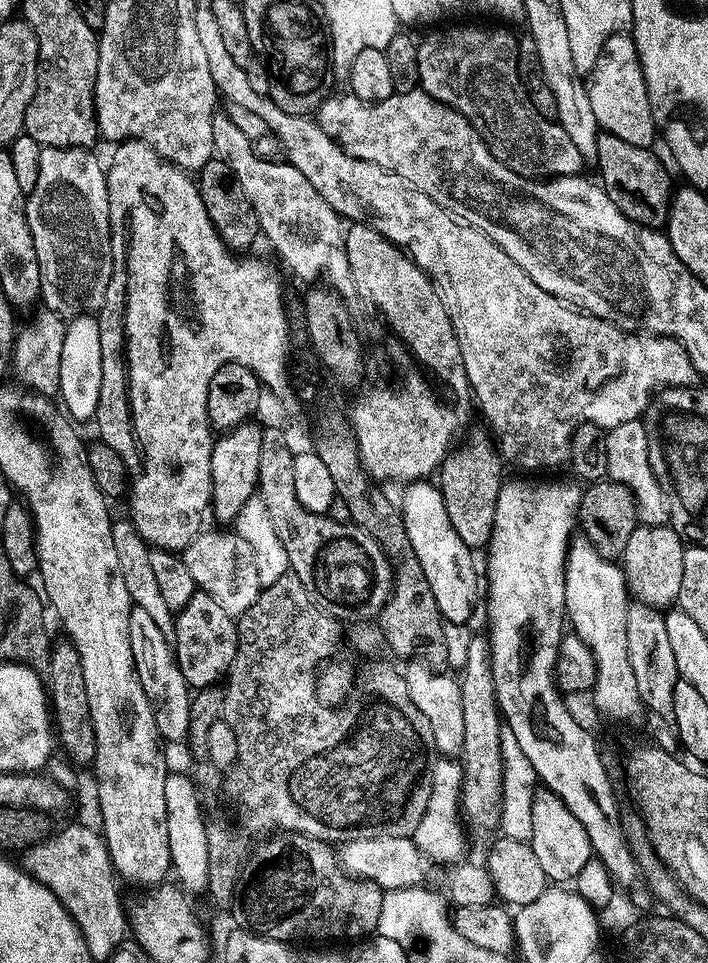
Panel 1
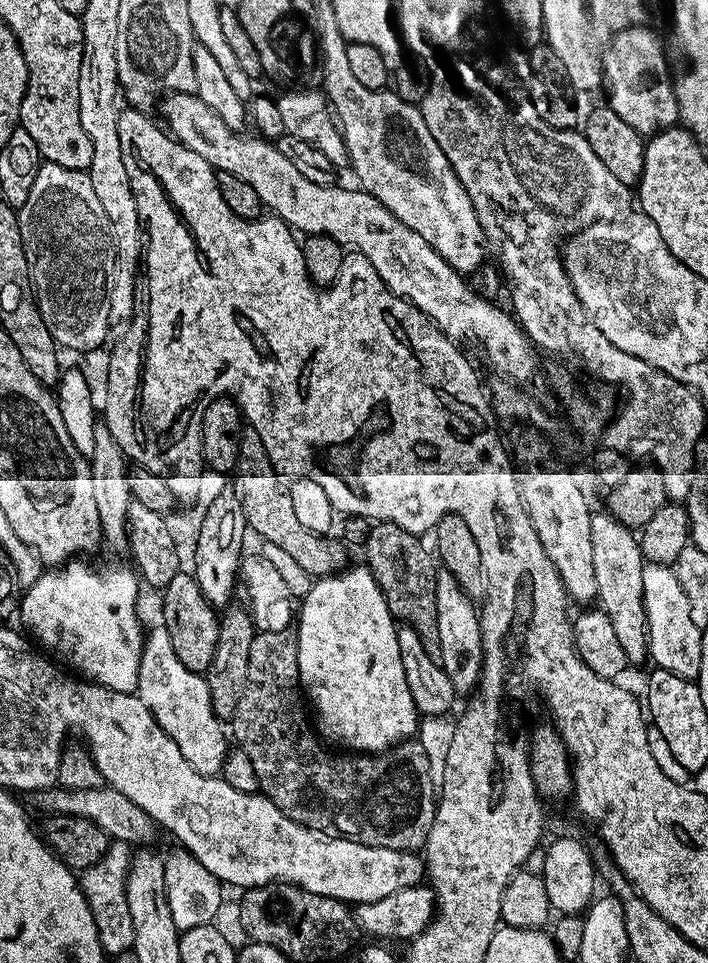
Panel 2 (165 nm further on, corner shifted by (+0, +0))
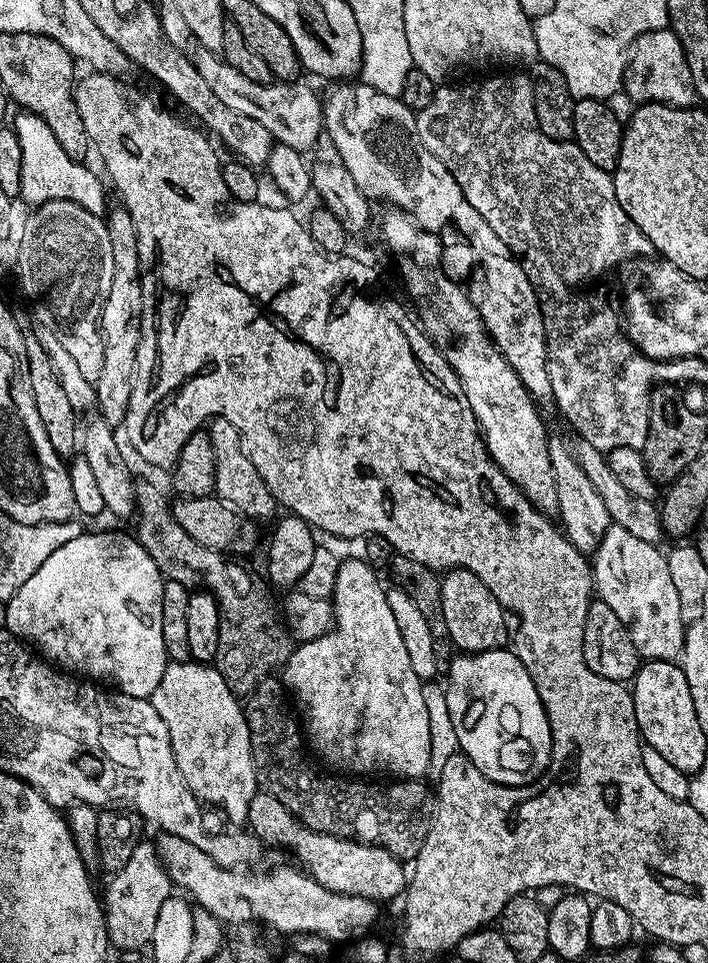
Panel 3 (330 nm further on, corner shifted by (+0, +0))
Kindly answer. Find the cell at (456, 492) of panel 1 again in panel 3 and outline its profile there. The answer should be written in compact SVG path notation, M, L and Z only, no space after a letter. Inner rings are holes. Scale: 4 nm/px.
M449 568L440 581L440 593L442 618L446 618L448 640L455 647L457 644L461 653L485 652L505 647L509 643L510 628L508 632L508 624L504 621L506 609L500 605L498 598L494 598L494 594L488 589L486 582L478 578L478 574L468 568Z

